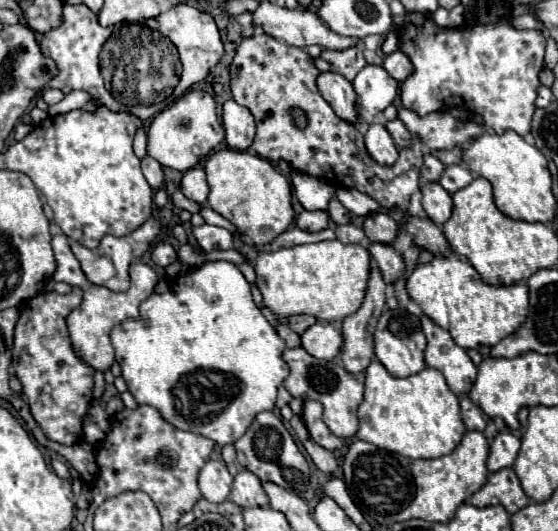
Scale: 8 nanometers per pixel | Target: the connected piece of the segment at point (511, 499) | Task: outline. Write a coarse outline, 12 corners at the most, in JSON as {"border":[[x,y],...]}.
{"border":[[499,469],[469,501],[503,505],[513,515],[529,503],[515,471]]}

